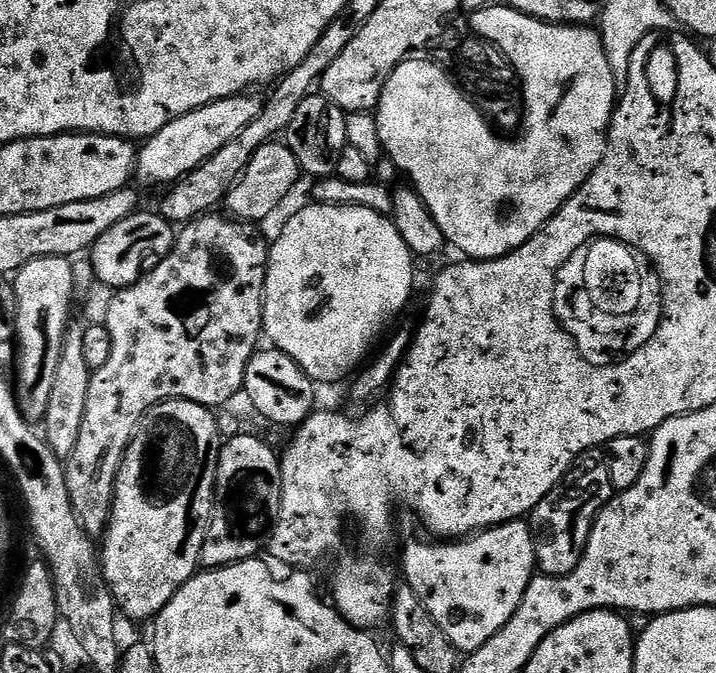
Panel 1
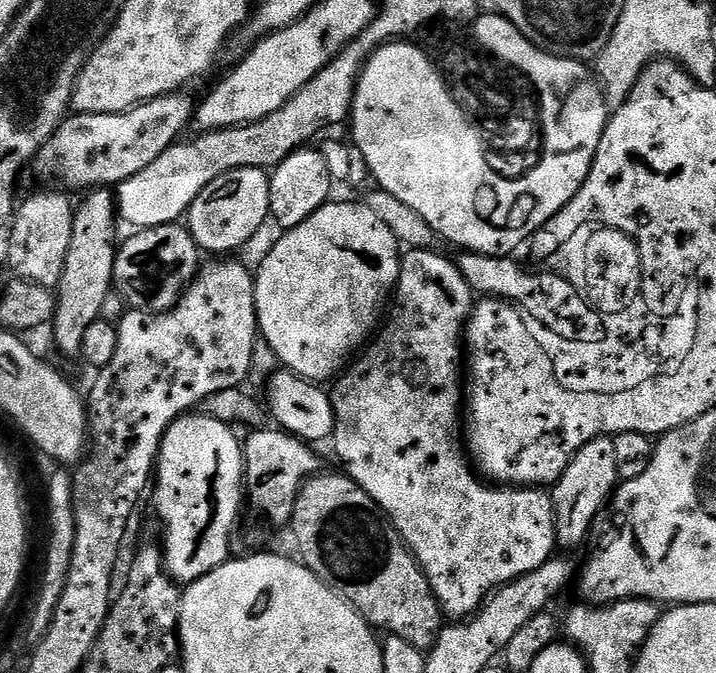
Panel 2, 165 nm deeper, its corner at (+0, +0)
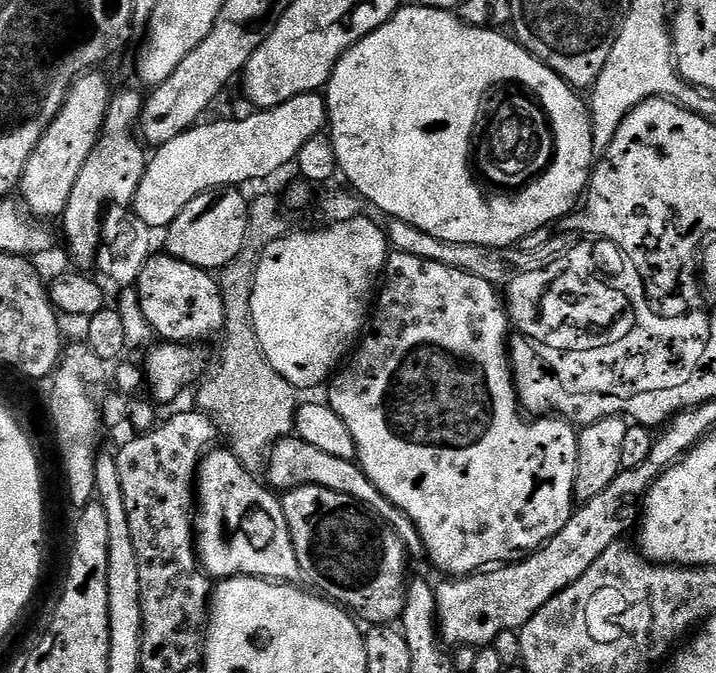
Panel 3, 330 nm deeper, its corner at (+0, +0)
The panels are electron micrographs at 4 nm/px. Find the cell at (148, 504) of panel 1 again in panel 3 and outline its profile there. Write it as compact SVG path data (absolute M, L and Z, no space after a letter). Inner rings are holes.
M231 450L216 451L209 451L201 460L194 489L194 496L198 501L194 512L196 554L200 558L201 568L217 581L228 580L231 576L256 576L260 580L273 582L299 581L302 573L298 566L294 542L290 538L290 530L286 526L281 497L263 483L260 485L261 481L241 466Z

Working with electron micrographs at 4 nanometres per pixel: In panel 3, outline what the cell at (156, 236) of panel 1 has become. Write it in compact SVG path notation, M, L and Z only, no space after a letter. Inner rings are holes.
M152 254L142 266L140 277L134 285L136 296L140 299L140 312L144 320L157 332L159 339L164 342L177 344L192 344L204 342L211 336L219 337L224 330L224 303L220 293L219 279L209 269L190 266L190 262L179 260L167 254Z

